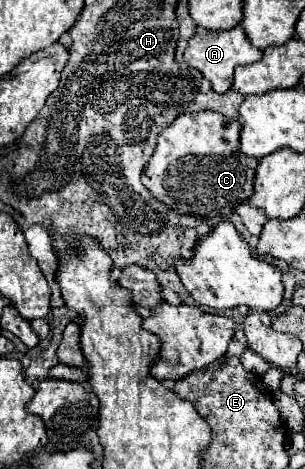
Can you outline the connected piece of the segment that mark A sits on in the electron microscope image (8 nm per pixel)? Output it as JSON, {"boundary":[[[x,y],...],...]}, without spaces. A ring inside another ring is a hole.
{"boundary":[[[235,26],[231,30],[219,30],[219,32],[197,28],[197,32],[193,34],[193,38],[189,40],[189,44],[185,48],[183,58],[185,58],[185,62],[189,66],[197,68],[203,74],[203,78],[207,78],[211,82],[211,88],[217,94],[223,94],[233,84],[233,70],[235,70],[235,66],[257,62],[261,58],[261,50],[257,50],[255,46],[249,44],[249,40],[247,40],[247,36],[245,36],[241,26]]]}

